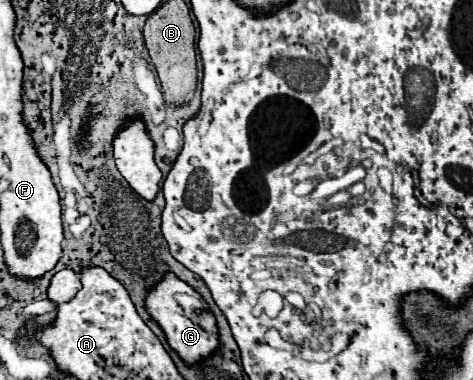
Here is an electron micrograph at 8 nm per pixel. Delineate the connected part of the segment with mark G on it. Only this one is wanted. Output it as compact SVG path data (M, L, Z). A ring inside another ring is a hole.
M168 272L152 292L146 296L146 310L156 320L156 324L164 330L166 340L170 348L186 362L186 364L196 364L196 360L204 360L204 356L212 356L216 348L220 348L220 336L216 332L216 318L212 312L208 312L207 303L200 294L190 286L184 284L174 273ZM191 309L194 310L191 314ZM201 311L202 312L196 312ZM190 314L190 316L186 316Z

